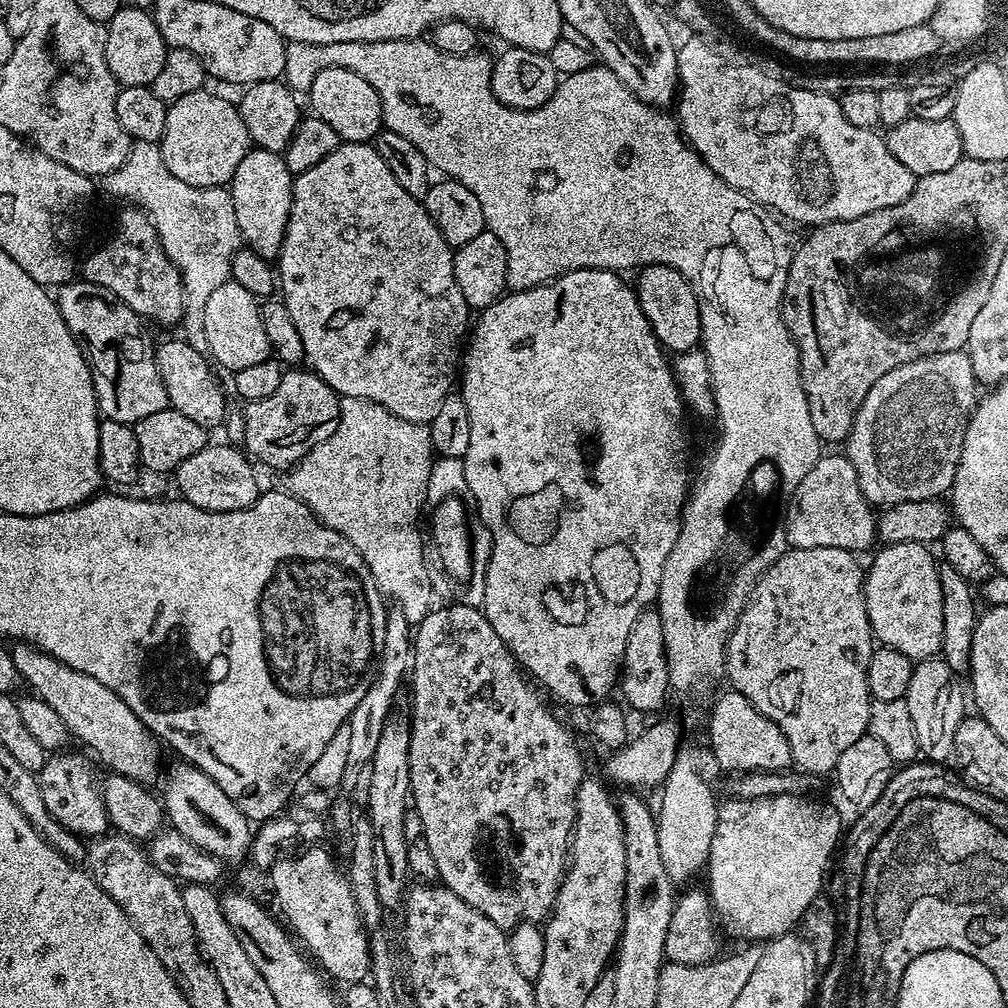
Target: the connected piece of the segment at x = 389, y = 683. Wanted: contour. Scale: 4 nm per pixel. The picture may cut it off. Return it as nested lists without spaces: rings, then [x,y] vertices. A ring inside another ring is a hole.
[[[400,609],[393,610],[393,612],[392,610],[387,611],[384,621],[386,622],[386,630],[383,642],[378,648],[373,676],[365,687],[361,702],[358,702],[358,706],[351,712],[351,718],[347,722],[350,726],[351,740],[349,740],[349,755],[347,755],[347,763],[340,785],[341,791],[350,792],[359,782],[361,785],[365,770],[371,763],[374,751],[378,748],[382,726],[391,713],[393,707],[391,704],[400,686],[402,676],[404,674],[405,677],[412,669],[412,625]]]

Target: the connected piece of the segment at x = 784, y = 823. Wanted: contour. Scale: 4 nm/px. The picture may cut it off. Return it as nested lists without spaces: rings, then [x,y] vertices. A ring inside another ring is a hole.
[[[800,795],[764,796],[760,800],[728,798],[716,809],[714,842],[710,842],[706,865],[706,891],[712,897],[719,927],[732,936],[741,936],[741,941],[767,942],[791,933],[792,927],[797,927],[805,912],[815,905],[820,887],[825,887],[826,873],[842,840],[840,816],[834,809]]]

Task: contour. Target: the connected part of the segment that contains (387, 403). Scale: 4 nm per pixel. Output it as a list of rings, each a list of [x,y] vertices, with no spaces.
[[[342,142],[336,147],[334,154],[326,154],[326,158],[318,162],[318,166],[310,166],[310,170],[295,177],[292,182],[290,218],[286,222],[284,241],[278,257],[278,292],[297,326],[311,371],[318,373],[341,397],[353,396],[359,400],[369,400],[382,405],[386,410],[390,410],[390,414],[406,422],[431,425],[442,402],[446,402],[446,398],[453,395],[452,383],[455,380],[457,383],[458,373],[462,368],[462,349],[470,332],[470,309],[466,298],[462,298],[462,290],[458,290],[456,285],[453,255],[453,249],[442,238],[438,226],[434,226],[423,203],[406,194],[402,186],[398,186],[394,174],[390,174],[386,162],[371,143]]]

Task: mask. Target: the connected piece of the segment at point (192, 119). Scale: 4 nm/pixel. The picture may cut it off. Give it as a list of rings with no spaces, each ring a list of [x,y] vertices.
[[[208,91],[186,94],[186,98],[168,104],[166,130],[159,142],[160,157],[166,162],[166,170],[174,178],[182,178],[182,182],[199,188],[222,188],[231,185],[238,162],[250,151],[250,141],[239,107],[226,97]]]

